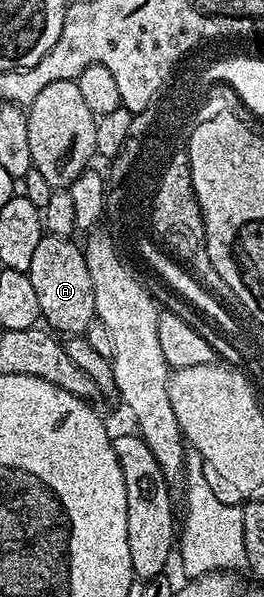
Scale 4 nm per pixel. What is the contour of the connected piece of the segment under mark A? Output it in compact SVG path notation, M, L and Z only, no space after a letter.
M42 235L28 270L31 287L39 297L41 320L57 334L84 333L94 323L97 314L95 290L91 286L91 273L87 271L85 254L80 245L73 242L68 237Z

